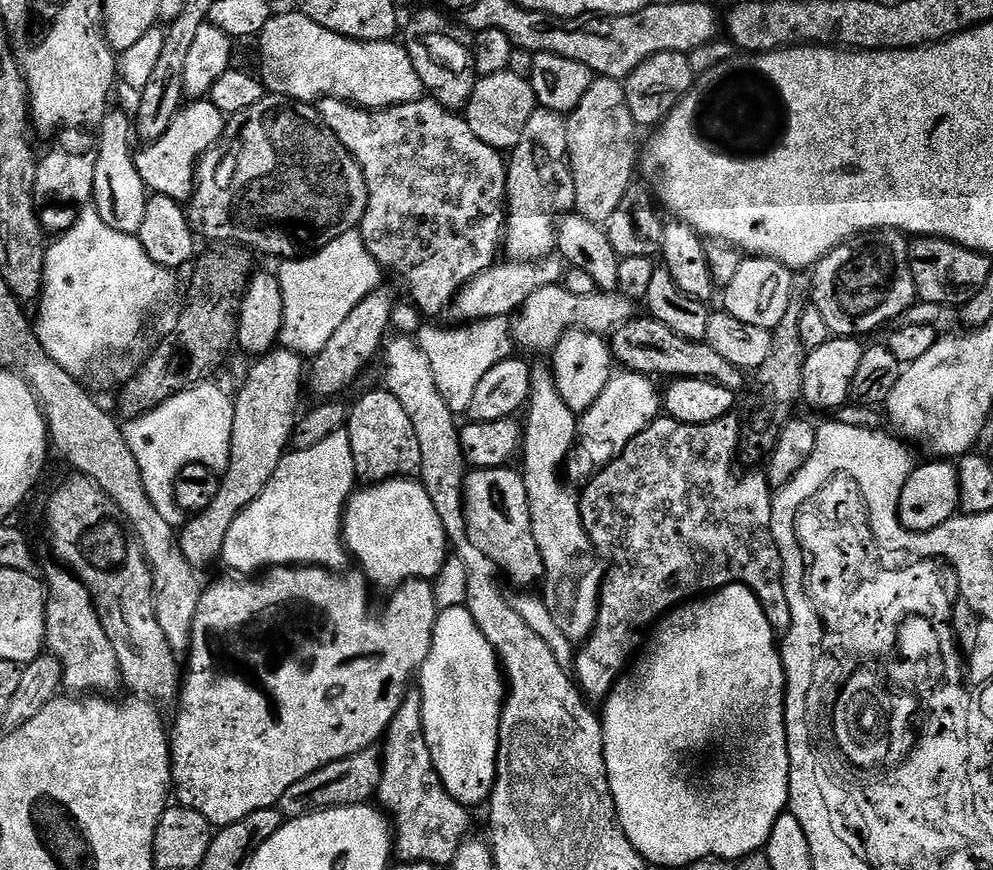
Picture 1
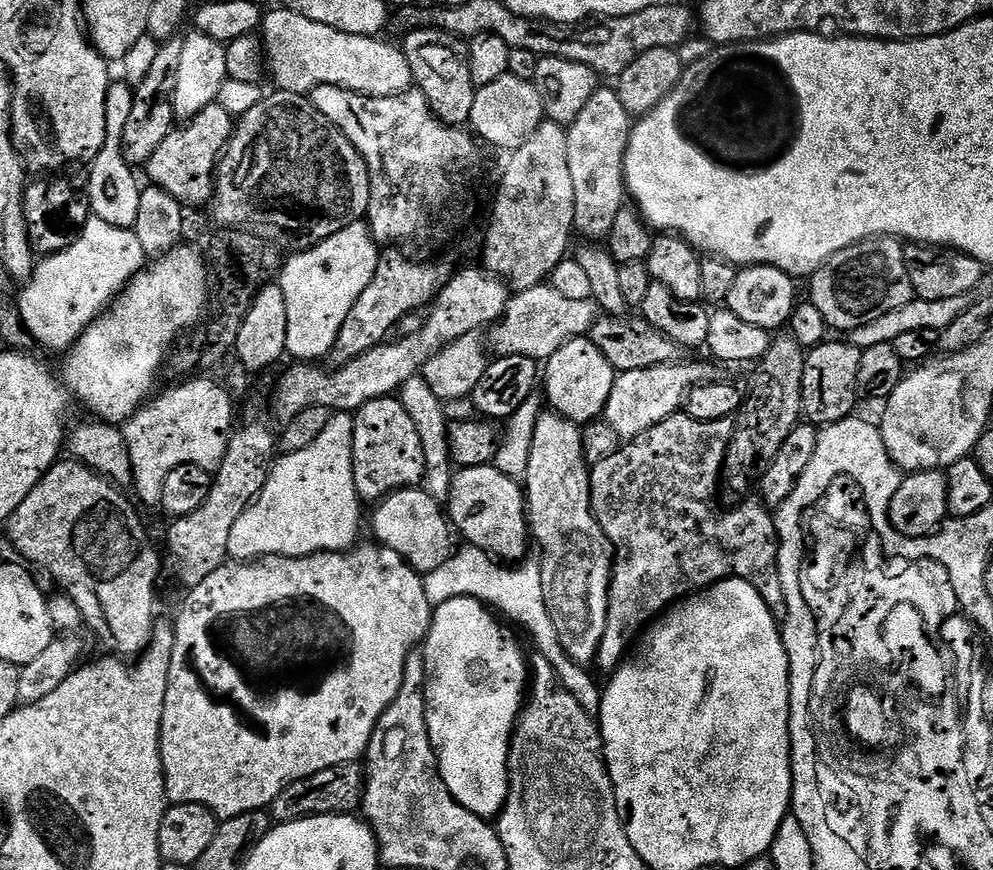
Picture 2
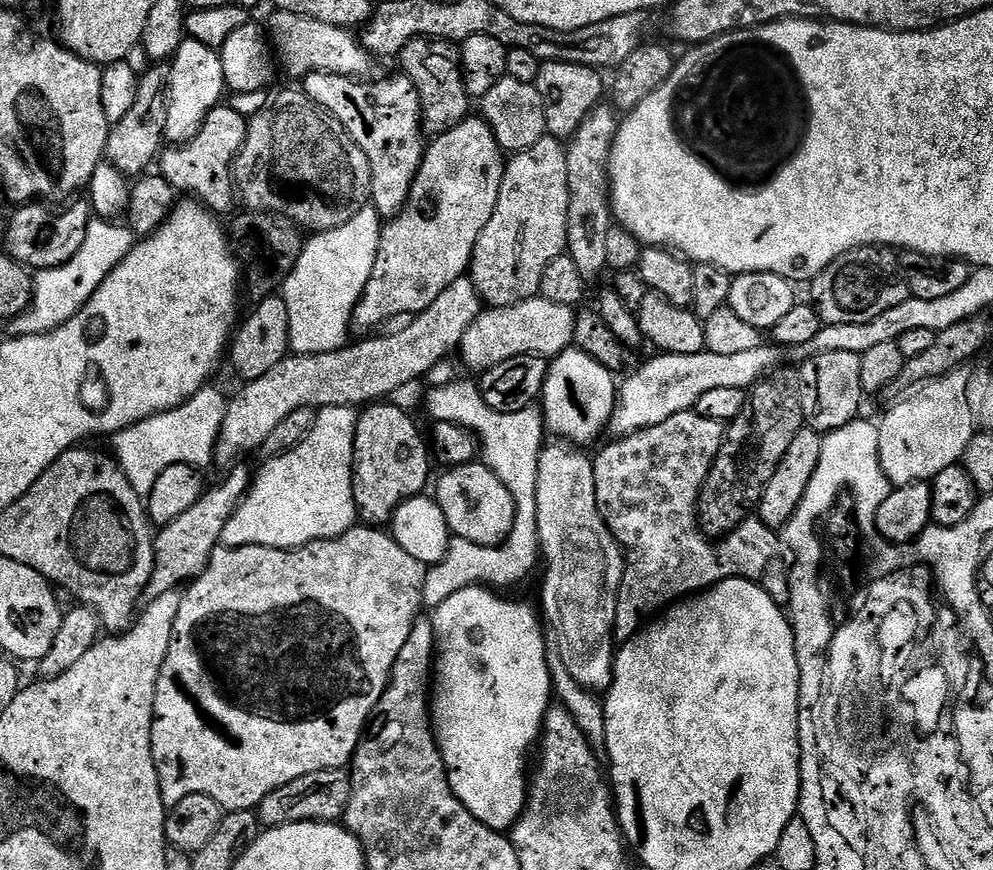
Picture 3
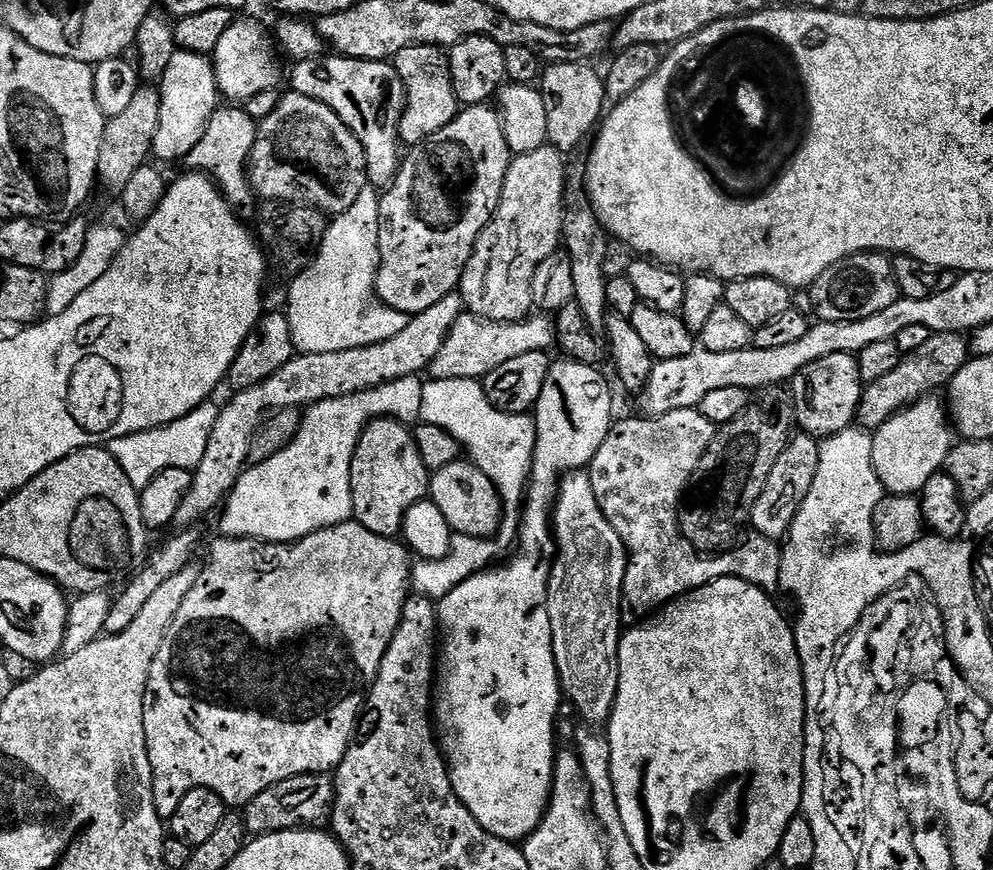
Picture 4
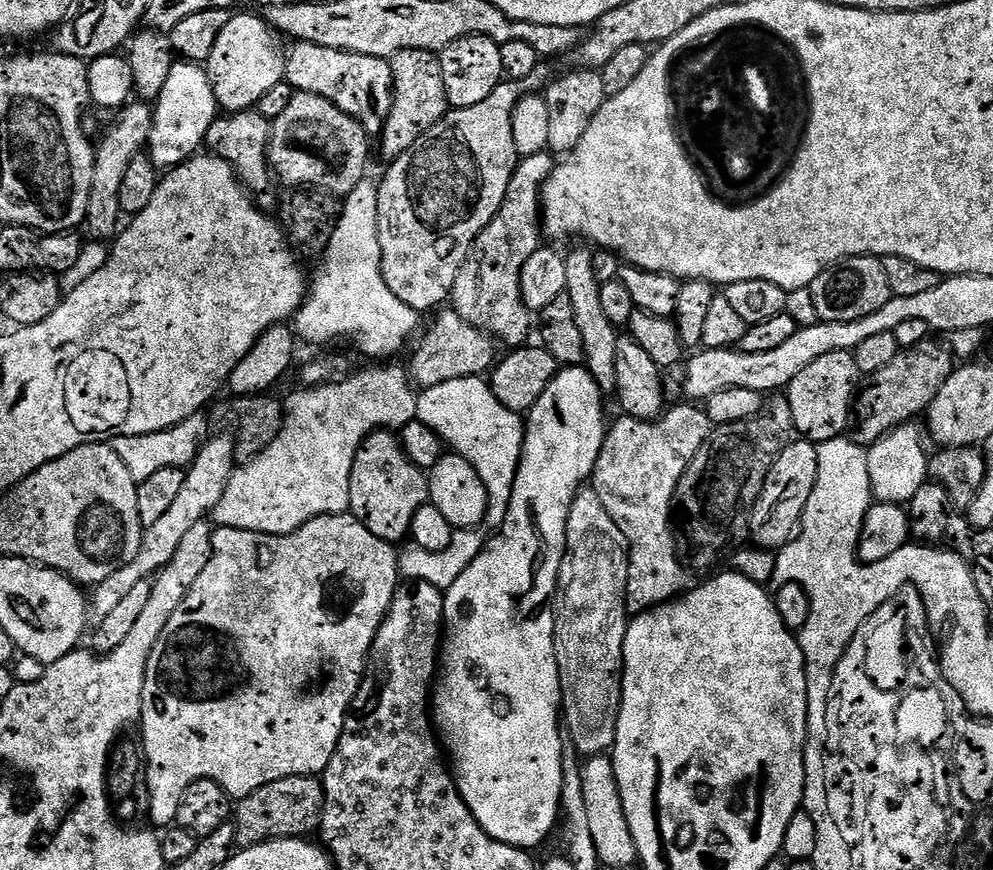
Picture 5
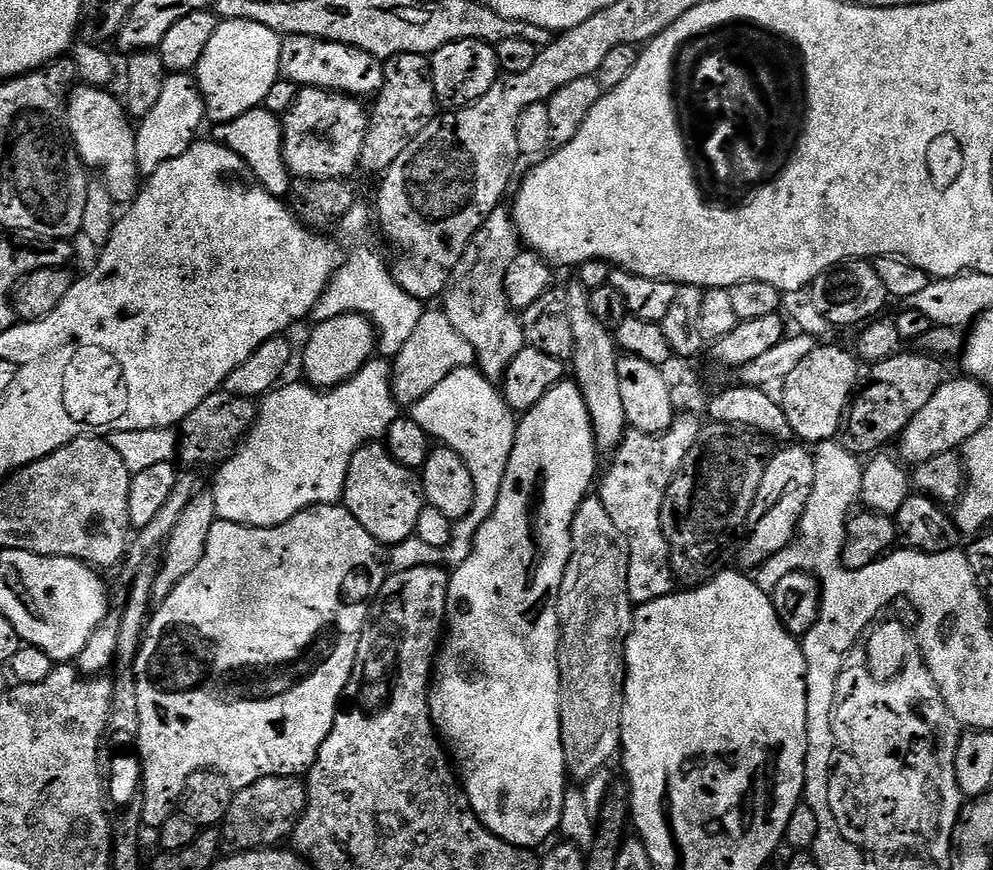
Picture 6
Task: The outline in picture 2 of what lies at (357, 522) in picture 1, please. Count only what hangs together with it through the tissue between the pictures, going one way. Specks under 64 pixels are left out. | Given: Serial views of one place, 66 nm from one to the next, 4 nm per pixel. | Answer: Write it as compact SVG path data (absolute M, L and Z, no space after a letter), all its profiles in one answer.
M419 487L403 488L400 492L393 492L385 500L375 505L376 513L372 516L372 532L383 547L394 550L412 565L417 572L427 574L438 570L453 555L453 529L446 515L445 509L430 498Z

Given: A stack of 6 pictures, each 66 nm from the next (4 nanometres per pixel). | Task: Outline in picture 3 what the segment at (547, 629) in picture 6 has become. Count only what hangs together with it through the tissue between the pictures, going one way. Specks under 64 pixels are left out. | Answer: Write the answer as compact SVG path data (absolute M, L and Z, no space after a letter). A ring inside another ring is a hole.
M578 347L567 348L565 352L560 353L549 363L548 377L542 393L542 411L547 431L551 435L552 432L556 435L553 437L573 446L588 446L584 444L590 443L603 428L609 427L612 411L616 409L618 395L618 380L616 379L617 377L605 364L590 358L590 354L586 354ZM481 586L481 587L479 587L479 588L467 588L467 589L466 589L466 590L458 590L458 594L450 594L450 598L446 598L446 602L442 602L442 603L441 603L441 604L439 604L439 606L438 606L438 607L437 607L437 608L436 608L436 609L434 609L434 615L433 615L433 616L432 616L432 617L431 617L431 622L432 622L432 628L433 628L433 629L434 629L434 631L435 631L435 632L436 632L436 659L435 659L435 661L434 661L434 679L433 679L433 681L432 681L432 683L431 683L431 685L430 685L430 715L431 715L431 718L432 718L432 727L433 727L433 729L434 729L434 731L435 731L435 734L436 734L436 744L437 744L437 745L438 745L438 747L440 747L440 753L441 753L441 754L442 754L442 762L443 762L443 763L444 763L444 764L445 764L445 766L447 766L447 767L448 767L448 781L449 781L449 782L450 782L450 786L451 786L451 787L452 787L452 789L453 789L453 790L454 790L454 794L455 794L455 795L456 795L456 797L458 797L458 798L459 798L459 799L460 799L460 801L461 801L461 802L462 802L462 806L466 806L466 810L470 810L470 814L474 814L474 818L478 818L478 822L482 822L482 823L483 823L483 824L485 824L485 825L486 825L486 826L487 826L487 827L488 827L488 828L492 828L492 829L494 829L494 830L495 830L495 832L503 832L503 833L507 833L507 832L508 832L508 831L509 831L509 829L511 829L511 827L512 827L512 825L513 825L513 824L515 824L515 823L516 823L516 821L517 821L517 820L519 820L519 819L520 819L520 817L521 817L521 816L523 816L523 815L524 815L524 806L525 806L525 804L527 804L527 802L528 802L528 788L527 788L527 787L526 787L526 780L525 780L525 784L524 784L524 763L526 763L526 762L527 762L527 760L528 760L528 751L530 751L530 750L531 750L531 748L533 748L533 749L535 749L535 748L536 748L536 747L537 747L537 744L538 744L538 741L539 741L539 739L540 739L540 737L541 737L541 735L542 735L542 733L543 733L543 730L544 730L544 716L545 716L545 715L546 715L546 713L547 713L547 712L548 712L548 709L549 709L549 707L550 707L550 705L551 705L551 704L552 704L552 703L553 703L553 700L554 700L554 693L553 693L553 690L552 690L552 672L551 672L551 670L549 670L549 668L548 668L548 645L549 645L549 641L548 641L548 640L547 640L547 639L545 639L545 640L544 640L544 628L545 628L545 625L544 625L544 624L543 624L543 623L542 623L542 620L541 620L541 617L540 617L540 616L539 616L539 615L538 615L538 612L537 612L537 616L538 616L538 617L536 617L536 612L535 612L535 610L534 610L534 609L532 609L532 608L531 608L531 606L530 606L530 605L528 605L528 604L523 604L523 602L522 602L522 601L520 601L520 600L503 600L503 598L502 598L502 597L500 597L500 596L503 596L503 595L501 595L501 593L500 593L500 592L499 592L499 591L496 591L496 590L493 590L493 589L491 589L491 588L489 588L489 587L487 587L487 586Z

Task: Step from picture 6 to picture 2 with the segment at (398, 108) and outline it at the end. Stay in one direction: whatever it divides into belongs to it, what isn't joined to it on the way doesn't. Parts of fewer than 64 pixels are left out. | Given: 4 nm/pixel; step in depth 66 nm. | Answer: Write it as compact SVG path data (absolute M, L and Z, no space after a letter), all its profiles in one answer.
M421 26L407 34L409 36L402 43L402 51L406 62L410 62L415 87L426 98L430 110L444 124L467 125L470 110L474 110L477 90L475 82L470 78L468 44L461 37L451 36L431 26Z

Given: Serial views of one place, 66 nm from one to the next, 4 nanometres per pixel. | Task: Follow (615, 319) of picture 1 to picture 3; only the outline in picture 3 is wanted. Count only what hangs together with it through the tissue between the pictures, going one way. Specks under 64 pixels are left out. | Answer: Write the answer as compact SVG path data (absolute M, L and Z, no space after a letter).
M541 295L512 304L509 308L489 307L481 311L480 317L466 330L460 342L458 356L461 356L465 366L473 368L476 374L487 372L488 369L498 366L498 362L506 362L506 358L555 358L567 348L573 347L577 317L573 309L558 306L558 302L545 300Z

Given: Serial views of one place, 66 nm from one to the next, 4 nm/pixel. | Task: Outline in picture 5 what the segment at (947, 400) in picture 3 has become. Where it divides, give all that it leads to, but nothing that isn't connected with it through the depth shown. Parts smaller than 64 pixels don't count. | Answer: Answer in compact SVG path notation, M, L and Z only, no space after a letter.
M916 422L901 424L880 440L875 440L867 449L866 470L870 470L870 492L876 495L875 499L879 503L907 506L914 498L914 493L923 484L929 483L930 448L924 445L925 429L918 425Z

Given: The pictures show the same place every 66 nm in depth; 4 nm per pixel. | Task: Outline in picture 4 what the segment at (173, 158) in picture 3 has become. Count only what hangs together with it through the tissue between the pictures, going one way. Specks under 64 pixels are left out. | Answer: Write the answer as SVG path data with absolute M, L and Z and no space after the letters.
M217 107L206 126L206 134L202 134L198 146L194 146L194 150L190 150L186 157L187 167L191 171L205 173L218 181L228 203L240 214L252 214L258 208L257 197L252 191L252 181L248 178L248 161L252 159L257 127L258 121L243 107Z

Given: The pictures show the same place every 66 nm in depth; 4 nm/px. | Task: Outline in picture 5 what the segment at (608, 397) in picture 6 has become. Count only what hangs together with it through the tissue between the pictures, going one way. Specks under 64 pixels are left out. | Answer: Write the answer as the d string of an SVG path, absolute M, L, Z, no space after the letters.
M576 248L566 256L566 294L572 299L574 318L578 321L578 330L582 330L584 359L588 372L600 387L601 393L612 394L616 390L614 374L614 354L618 350L618 328L606 318L602 310L602 290L597 275L594 274L593 249Z

